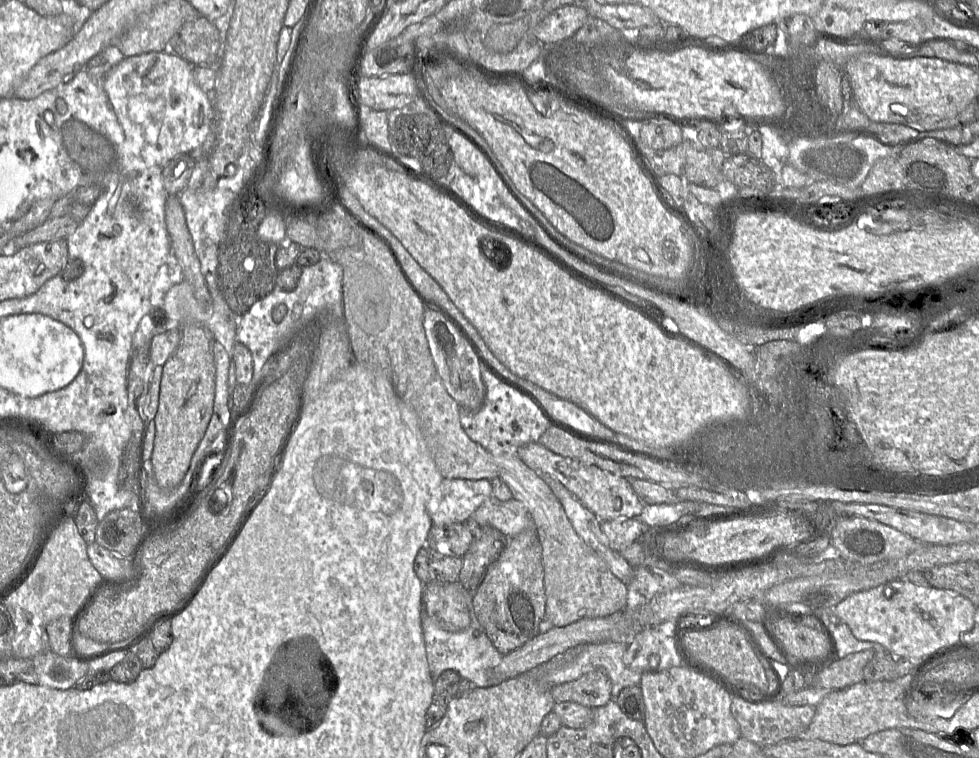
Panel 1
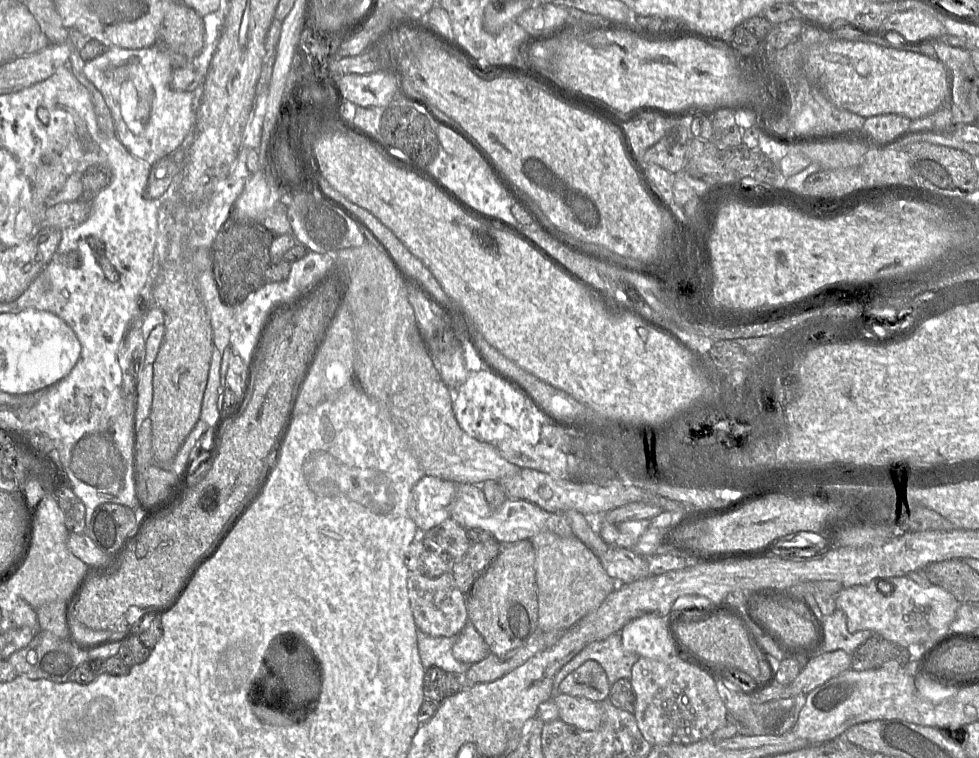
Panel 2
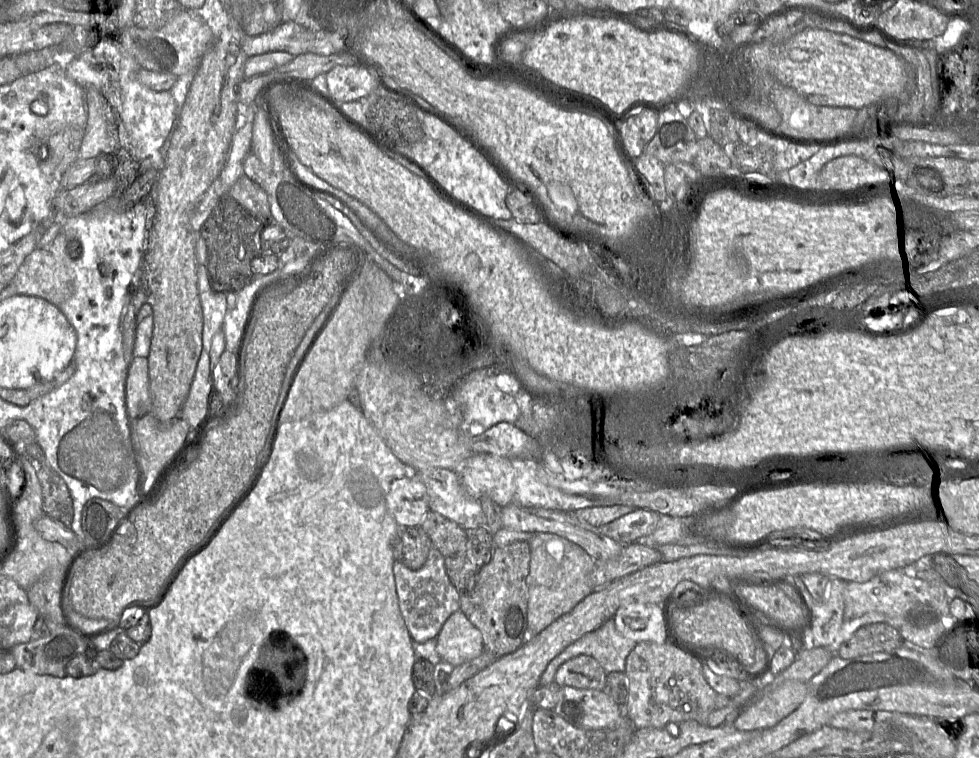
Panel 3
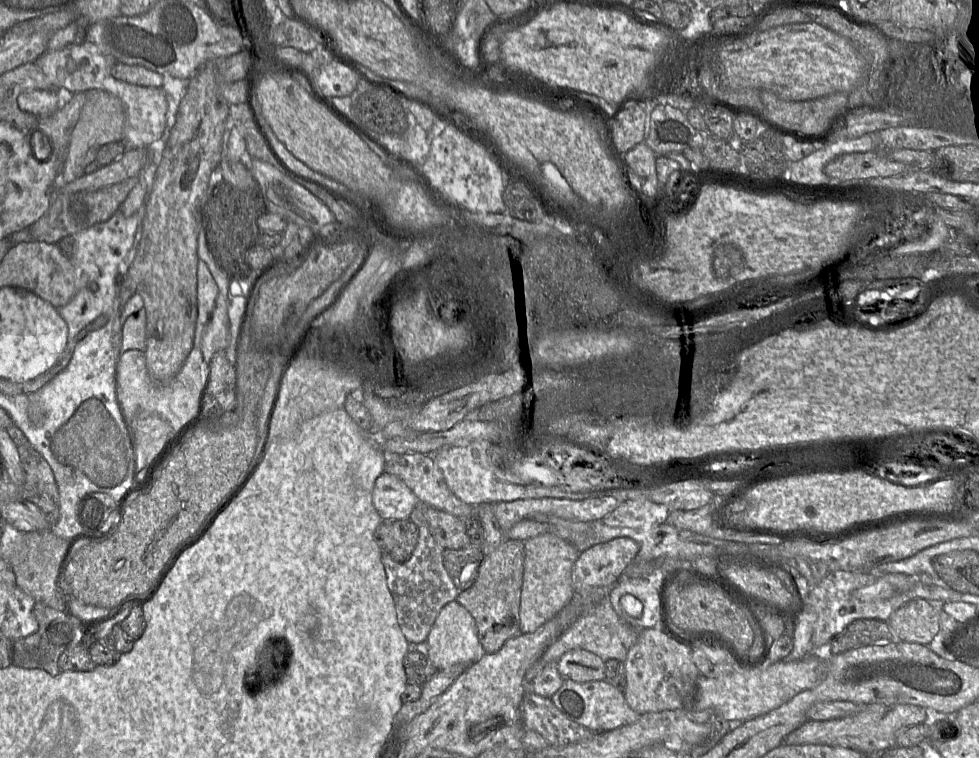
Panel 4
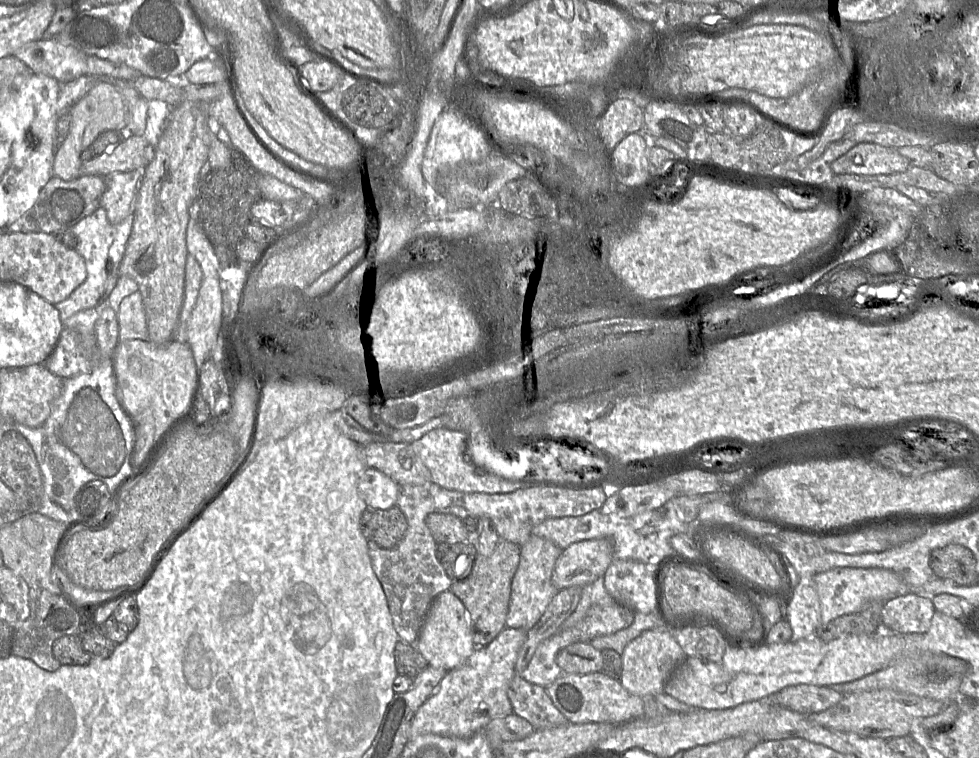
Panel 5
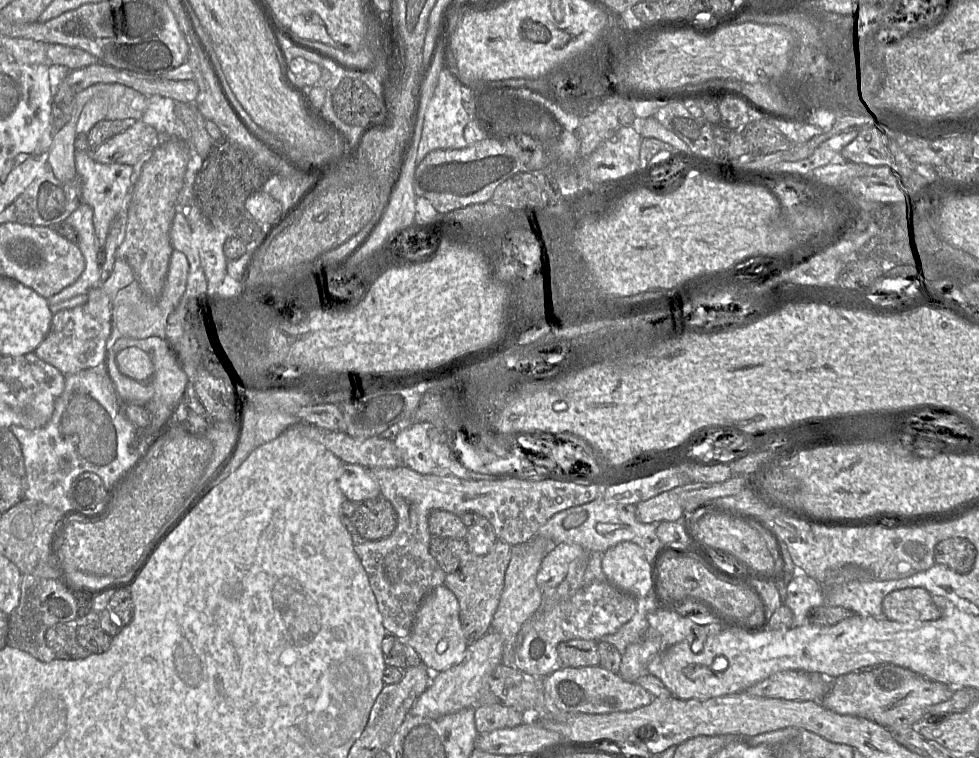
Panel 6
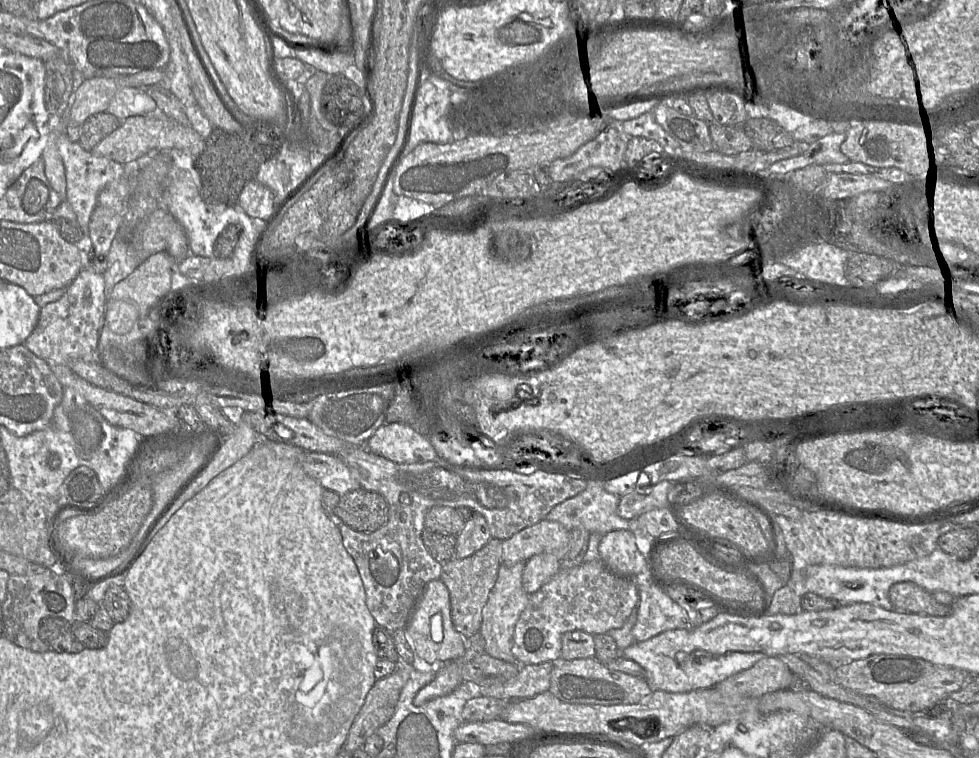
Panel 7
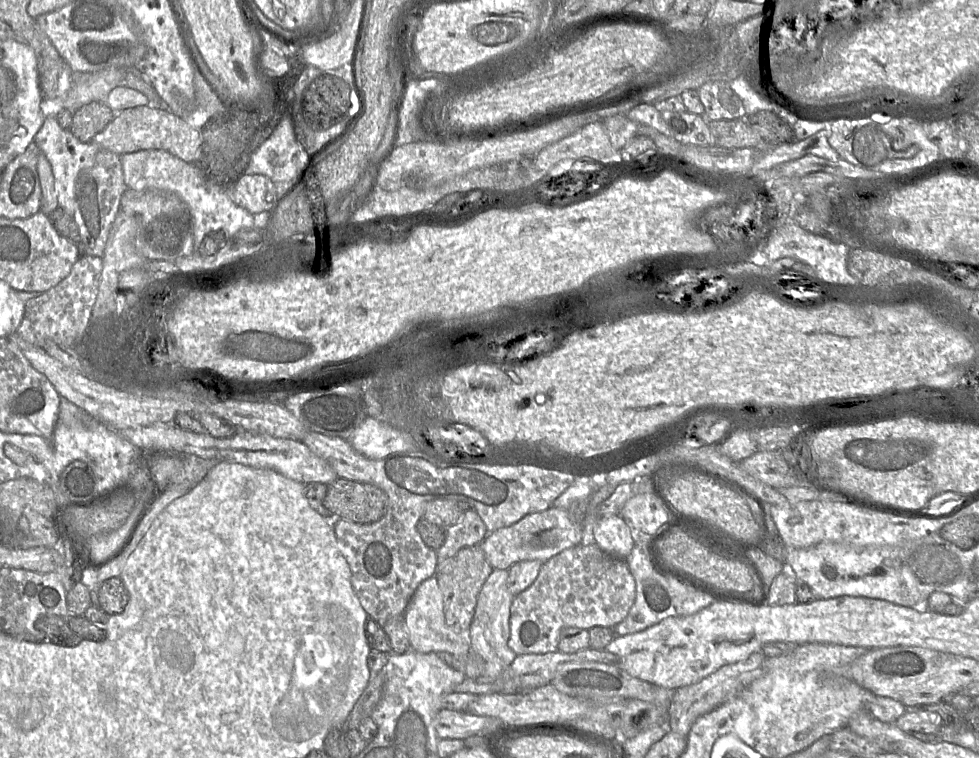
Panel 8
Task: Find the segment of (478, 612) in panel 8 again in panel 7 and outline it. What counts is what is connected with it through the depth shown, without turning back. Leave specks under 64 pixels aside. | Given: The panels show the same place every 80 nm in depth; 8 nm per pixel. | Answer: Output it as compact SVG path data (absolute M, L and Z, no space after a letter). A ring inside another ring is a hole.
M518 562L513 565L501 565L496 583L482 611L483 619L479 635L484 642L484 651L505 662L514 661L511 648L515 626L530 597L524 589L522 581L525 564L526 562Z

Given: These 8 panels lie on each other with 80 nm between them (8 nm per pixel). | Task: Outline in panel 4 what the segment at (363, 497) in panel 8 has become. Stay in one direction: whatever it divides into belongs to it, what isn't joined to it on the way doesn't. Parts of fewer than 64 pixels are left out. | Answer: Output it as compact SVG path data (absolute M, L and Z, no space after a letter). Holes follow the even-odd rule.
M410 519L383 520L376 531L381 553L398 562L406 561L418 541L418 529Z

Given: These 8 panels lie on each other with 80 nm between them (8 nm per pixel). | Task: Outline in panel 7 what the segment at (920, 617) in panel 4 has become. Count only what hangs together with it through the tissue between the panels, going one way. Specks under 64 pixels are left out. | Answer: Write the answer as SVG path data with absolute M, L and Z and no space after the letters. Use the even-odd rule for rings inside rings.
M913 582L894 584L889 591L889 599L895 610L920 615L947 616L951 605L937 602L933 594Z

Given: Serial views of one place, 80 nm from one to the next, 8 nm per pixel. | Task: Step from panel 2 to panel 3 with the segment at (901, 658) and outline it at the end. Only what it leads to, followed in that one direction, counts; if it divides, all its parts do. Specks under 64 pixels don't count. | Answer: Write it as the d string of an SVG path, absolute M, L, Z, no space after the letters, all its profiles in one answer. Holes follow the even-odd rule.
M876 622L856 630L838 647L836 655L843 659L852 659L876 652L892 651L902 644L903 638L898 629L886 623Z

